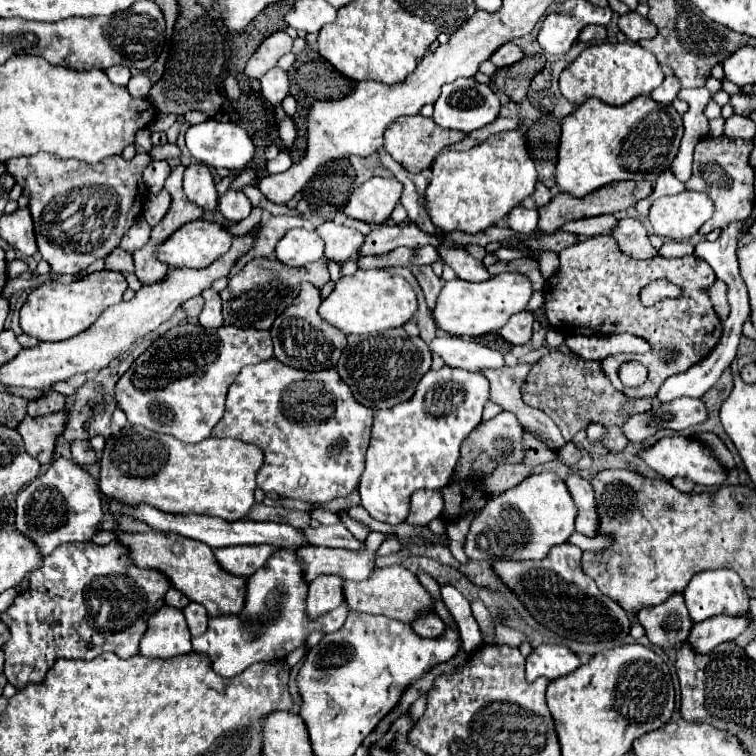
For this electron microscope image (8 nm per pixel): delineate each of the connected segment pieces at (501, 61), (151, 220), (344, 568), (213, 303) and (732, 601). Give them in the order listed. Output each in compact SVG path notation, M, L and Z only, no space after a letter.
M506 42L504 46L500 46L500 50L496 50L494 54L492 54L492 62L498 66L498 68L504 68L504 66L512 66L514 62L518 62L518 60L522 60L524 58L524 50L518 46L518 44L514 44L514 42Z
M162 190L160 194L152 196L152 198L146 202L144 208L146 208L146 210L144 210L146 222L148 222L150 226L156 226L156 224L166 216L166 212L168 212L168 208L170 208L170 194L166 194L166 190Z
M370 532L364 540L362 550L346 548L322 548L322 546L304 546L296 554L304 562L306 578L312 582L320 574L338 574L344 580L366 580L374 572L376 550L382 544L384 534Z
M208 288L202 292L202 298L204 298L204 310L198 316L200 326L206 326L206 328L222 326L222 300L218 292L214 288Z
M734 570L700 572L690 580L690 584L682 592L682 596L684 596L684 602L686 602L686 608L688 608L692 622L702 622L706 618L720 616L720 614L728 614L728 616L750 614L750 596L746 594L746 588Z

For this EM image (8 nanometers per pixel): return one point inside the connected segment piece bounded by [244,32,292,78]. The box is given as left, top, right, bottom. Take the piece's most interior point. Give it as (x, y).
(277, 44)

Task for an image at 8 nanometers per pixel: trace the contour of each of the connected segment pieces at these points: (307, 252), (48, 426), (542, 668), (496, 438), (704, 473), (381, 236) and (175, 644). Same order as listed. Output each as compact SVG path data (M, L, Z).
M294 228L284 234L284 238L276 244L276 260L286 266L304 266L308 262L316 262L324 258L324 242L310 228Z
M56 412L44 418L26 416L16 428L22 434L26 452L32 458L36 458L42 464L42 468L46 468L46 464L52 460L52 454L56 448L54 442L60 436L60 430L64 426L62 422L64 422L64 416Z
M540 644L526 658L526 680L534 682L544 676L548 680L566 676L580 666L578 656L562 644Z
M500 412L490 420L484 420L482 424L478 424L464 440L460 446L460 458L456 464L456 470L452 474L452 480L460 480L460 478L474 478L478 476L478 472L474 470L474 460L486 452L490 456L492 462L498 464L498 456L502 456L502 464L522 464L524 460L524 452L522 452L522 436L524 436L524 428L518 422L518 418L510 412Z
M664 436L656 444L638 450L638 456L652 470L656 470L666 480L672 480L676 476L682 476L682 478L688 478L694 484L702 484L702 486L720 486L726 480L726 470L720 466L720 462L698 440L694 442L694 438L686 438L686 436Z
M394 224L394 226L380 226L374 228L364 244L362 250L358 250L358 256L368 256L368 254L386 254L398 246L408 246L408 248L422 248L426 244L440 246L438 238L434 234L428 234L420 230L416 224Z
M162 606L148 620L148 630L140 640L140 652L146 658L174 658L190 654L192 636L188 632L184 614L178 608Z

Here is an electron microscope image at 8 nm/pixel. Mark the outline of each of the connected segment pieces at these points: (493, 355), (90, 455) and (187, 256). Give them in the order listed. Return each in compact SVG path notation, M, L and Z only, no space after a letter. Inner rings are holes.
M448 334L436 336L430 344L430 350L442 356L444 364L452 368L464 368L470 372L482 372L488 368L504 366L504 358L498 350L490 350L474 340L462 340Z
M74 440L70 444L70 450L72 450L72 458L76 464L92 464L92 462L98 462L98 454L90 448L88 440Z
M200 218L200 220L180 226L174 234L170 234L170 238L166 238L166 242L162 242L154 250L154 254L158 260L168 264L170 268L204 268L216 262L220 256L224 256L230 250L230 244L232 244L230 232L226 232L220 224L212 220Z

